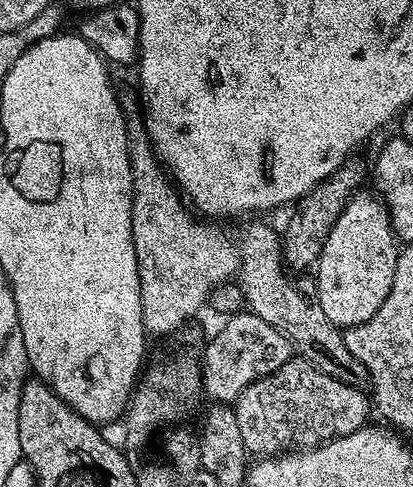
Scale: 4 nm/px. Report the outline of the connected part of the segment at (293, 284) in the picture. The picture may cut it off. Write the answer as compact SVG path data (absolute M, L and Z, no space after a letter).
M260 220L249 221L252 223L245 228L244 235L238 238L238 249L240 251L238 283L240 282L240 290L244 293L245 300L248 301L247 309L251 313L262 316L262 320L266 320L266 324L278 328L278 332L287 336L293 351L303 361L315 366L323 374L329 374L334 380L353 386L356 390L364 390L370 382L366 368L352 355L350 348L346 348L346 340L341 327L330 324L330 320L326 320L326 312L322 312L322 304L318 304L316 299L315 281L308 276L290 276L284 265L281 235L277 231L275 234L266 223L256 221Z

